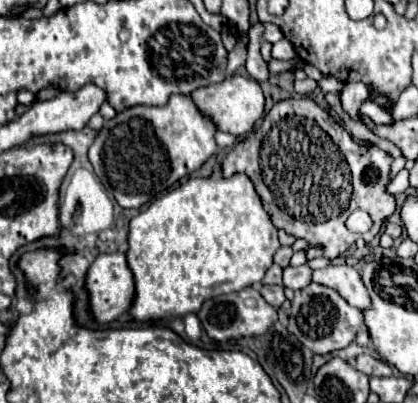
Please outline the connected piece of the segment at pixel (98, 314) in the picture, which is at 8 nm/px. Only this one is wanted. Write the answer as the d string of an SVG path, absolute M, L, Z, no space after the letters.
M123 253L99 255L87 273L87 289L91 295L91 311L99 323L109 323L125 315L135 299L135 279L127 265L125 255Z

